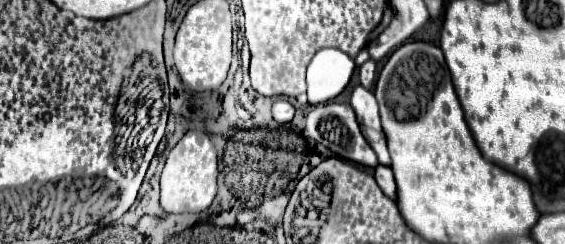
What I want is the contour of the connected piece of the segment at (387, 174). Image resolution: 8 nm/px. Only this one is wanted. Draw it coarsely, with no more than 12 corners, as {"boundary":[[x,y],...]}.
{"boundary":[[387,166],[375,168],[375,180],[383,194],[395,202],[395,178]]}

